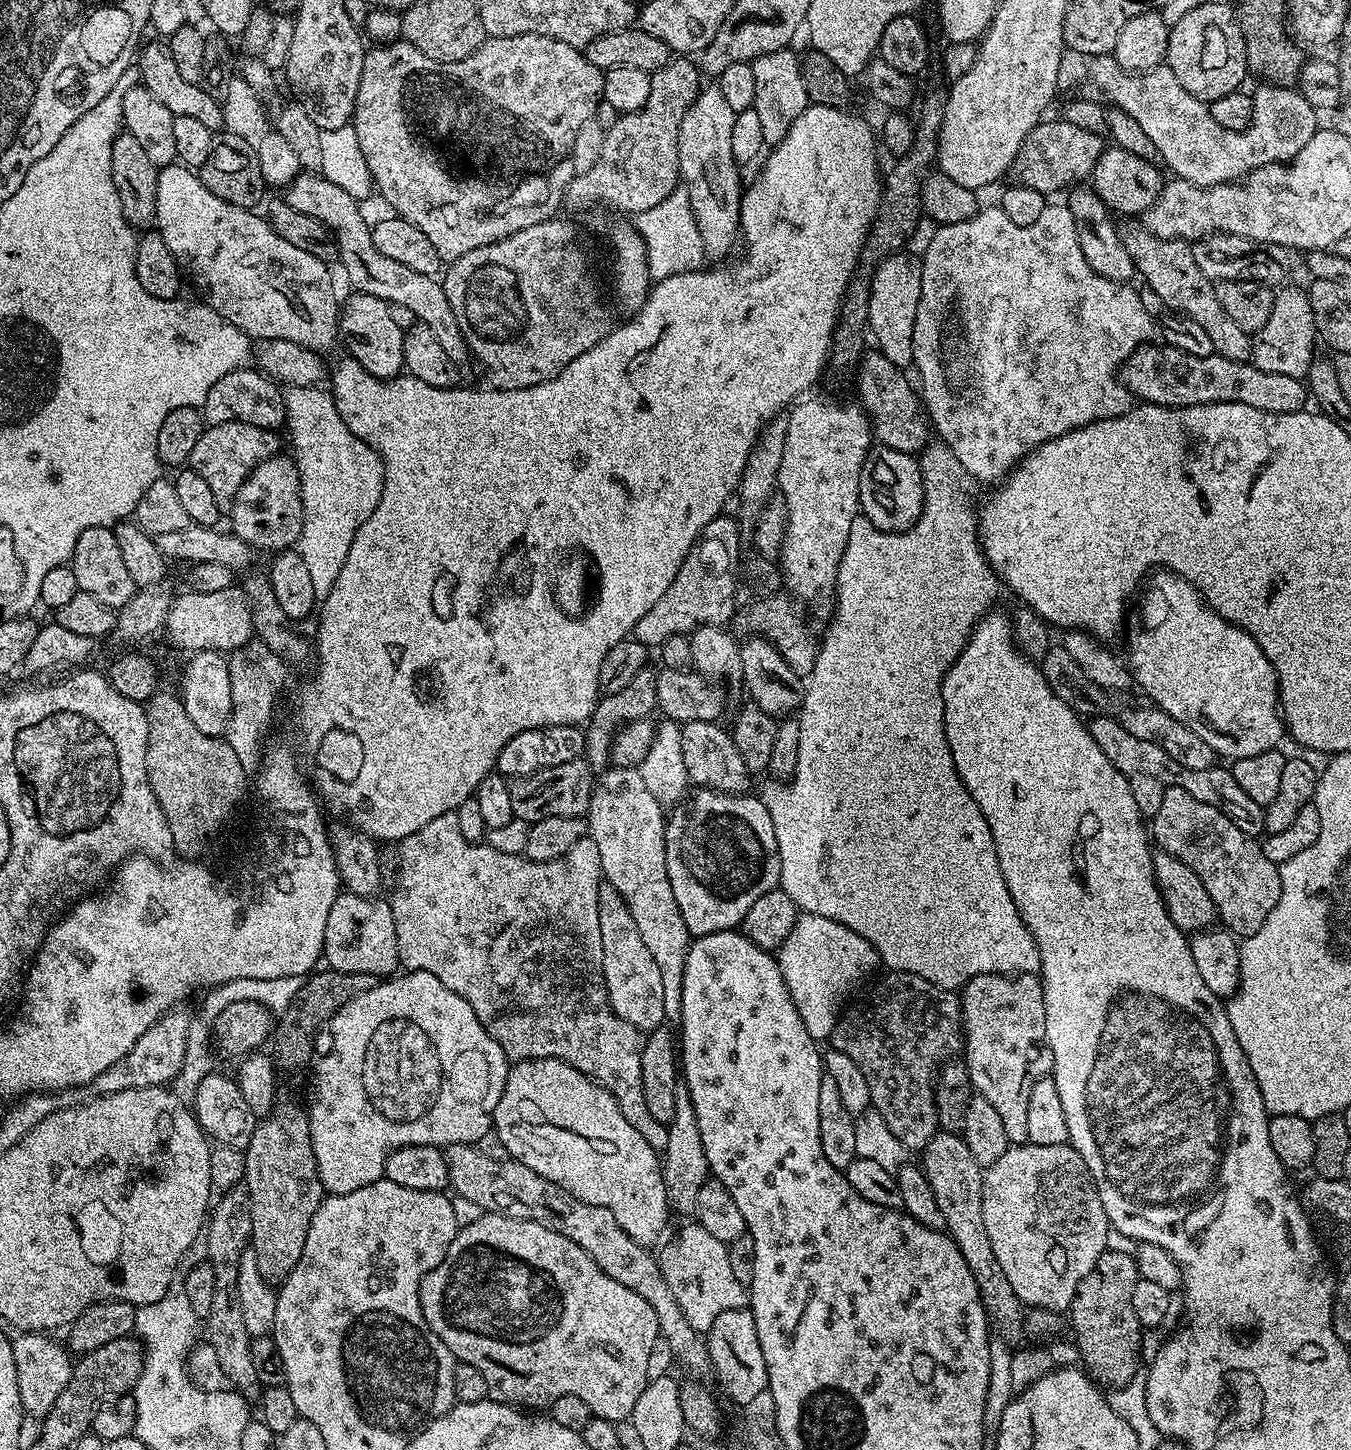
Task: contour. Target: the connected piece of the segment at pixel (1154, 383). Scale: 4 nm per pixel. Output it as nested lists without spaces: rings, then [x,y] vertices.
[[[1152,347],[1139,348],[1130,358],[1126,358],[1126,362],[1118,373],[1121,384],[1132,393],[1137,401],[1146,404],[1160,404],[1163,408],[1185,408],[1199,404],[1245,404],[1254,406],[1254,410],[1281,412],[1282,414],[1305,411],[1307,404],[1304,403],[1309,403],[1310,393],[1304,380],[1289,378],[1286,374],[1270,374],[1266,370],[1258,370],[1251,362],[1231,360],[1219,354],[1195,356],[1186,354],[1177,348]]]

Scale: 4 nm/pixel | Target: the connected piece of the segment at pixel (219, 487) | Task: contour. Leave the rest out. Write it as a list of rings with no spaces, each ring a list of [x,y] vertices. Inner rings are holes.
[[[226,422],[205,427],[202,438],[190,450],[187,467],[193,468],[200,475],[201,485],[214,493],[218,498],[218,506],[222,510],[231,509],[232,500],[238,494],[242,482],[264,460],[277,455],[281,451],[277,433],[271,428],[259,428],[253,424]]]

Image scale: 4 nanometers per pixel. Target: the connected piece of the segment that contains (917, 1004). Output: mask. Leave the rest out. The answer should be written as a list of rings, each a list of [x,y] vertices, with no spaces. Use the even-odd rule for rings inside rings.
[[[889,971],[857,1004],[849,1003],[843,1009],[840,1021],[830,1037],[833,1049],[854,1058],[858,1070],[870,1086],[872,1108],[890,1126],[890,1134],[901,1149],[924,1149],[936,1137],[940,1119],[936,1113],[936,1077],[945,1062],[959,1057],[962,1052],[962,1021],[960,997],[955,991],[940,988],[926,978],[909,972]]]

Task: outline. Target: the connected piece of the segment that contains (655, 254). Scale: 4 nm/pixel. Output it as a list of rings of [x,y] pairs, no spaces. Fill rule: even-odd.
[[[677,186],[663,202],[658,202],[651,210],[637,213],[634,226],[643,238],[647,250],[649,277],[653,281],[665,280],[678,274],[697,271],[706,258],[706,253],[698,232],[693,207],[690,206],[688,189]]]

